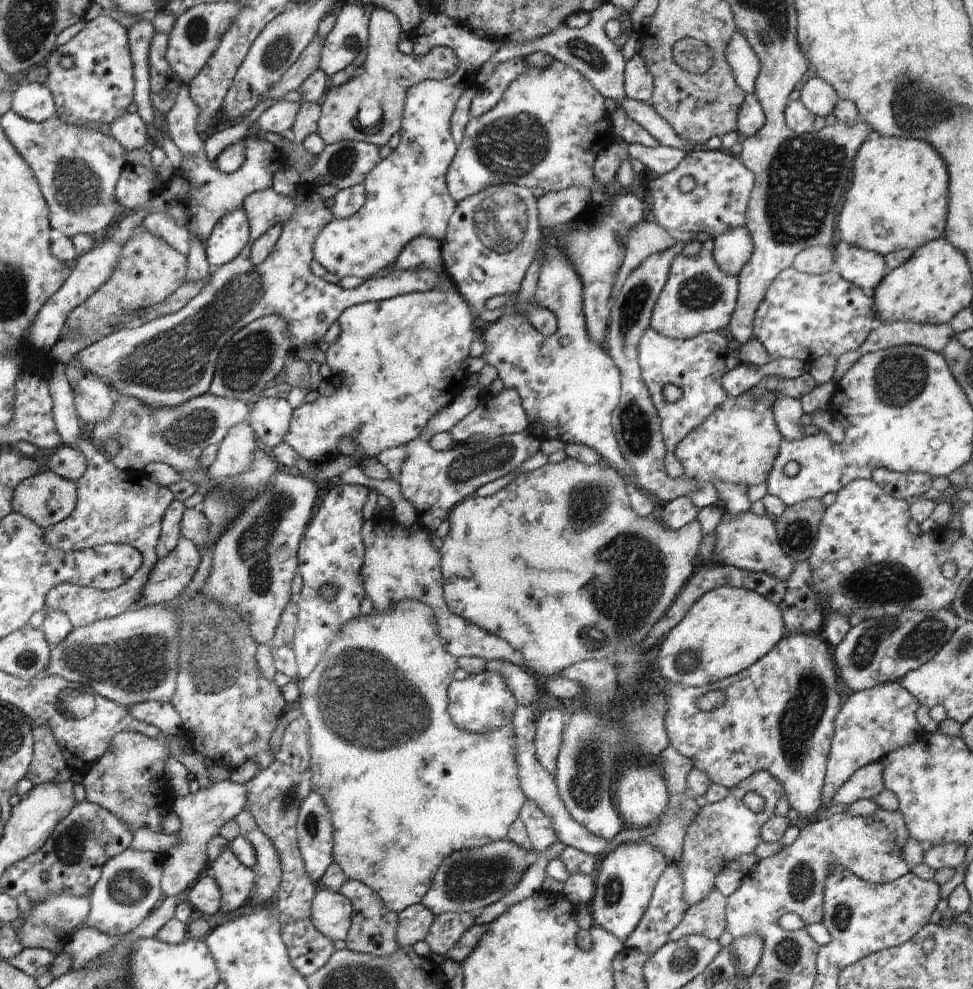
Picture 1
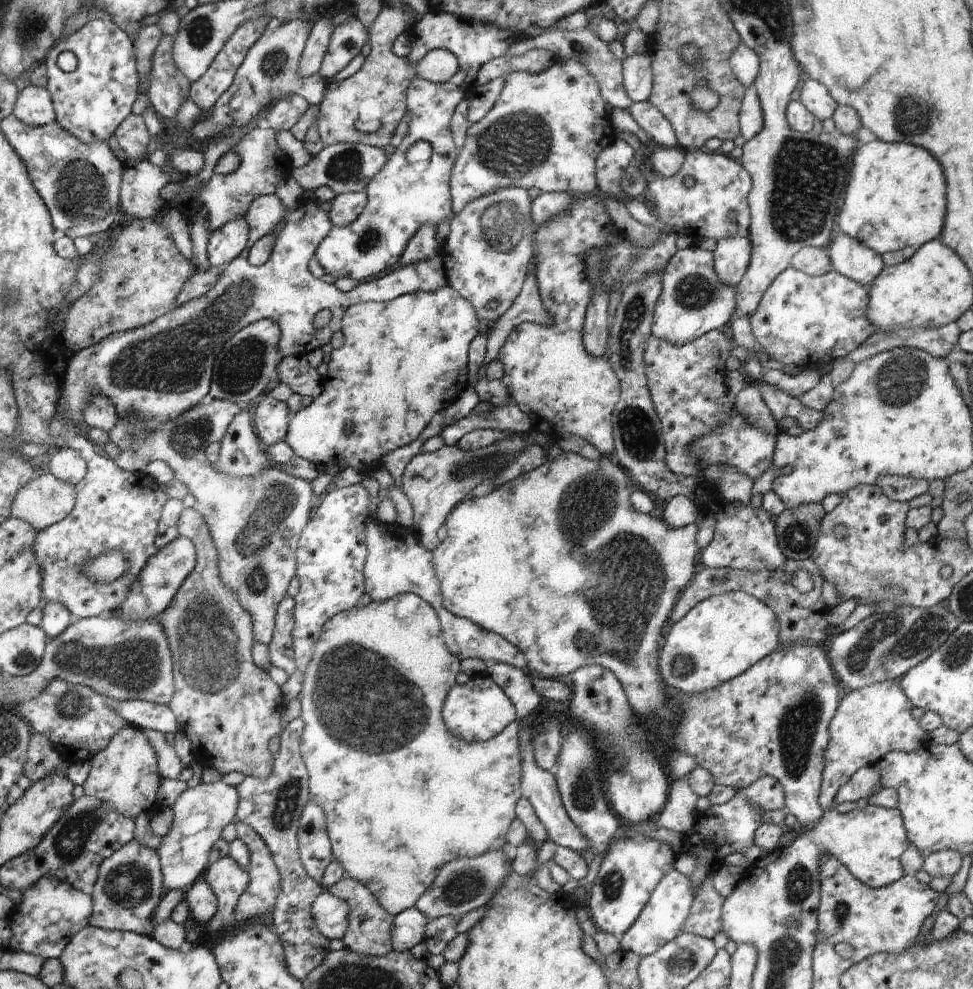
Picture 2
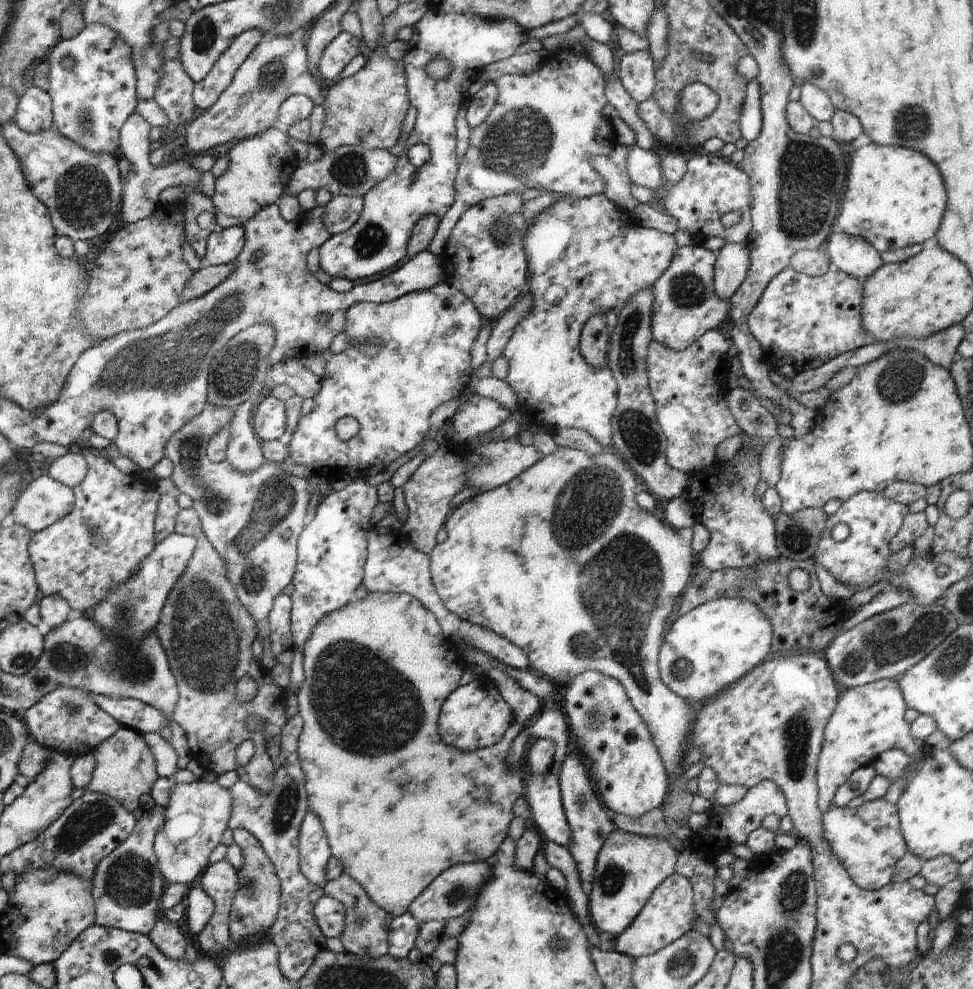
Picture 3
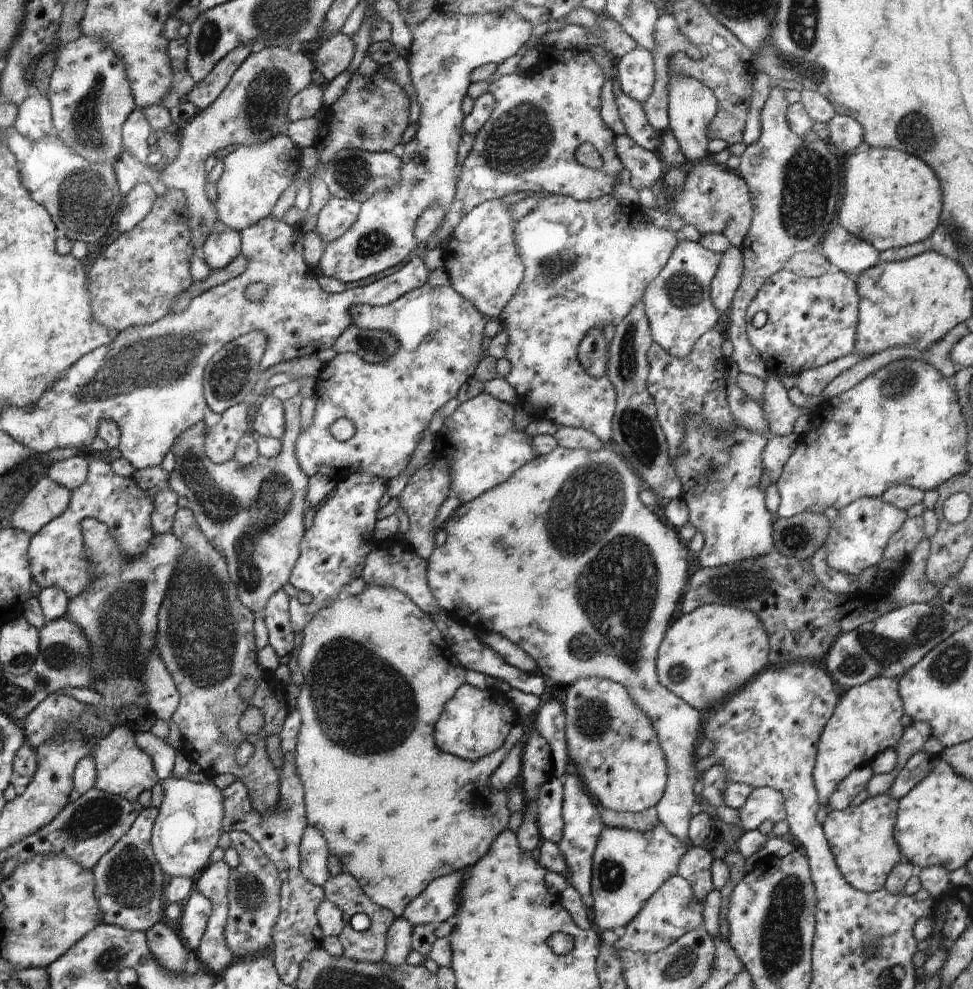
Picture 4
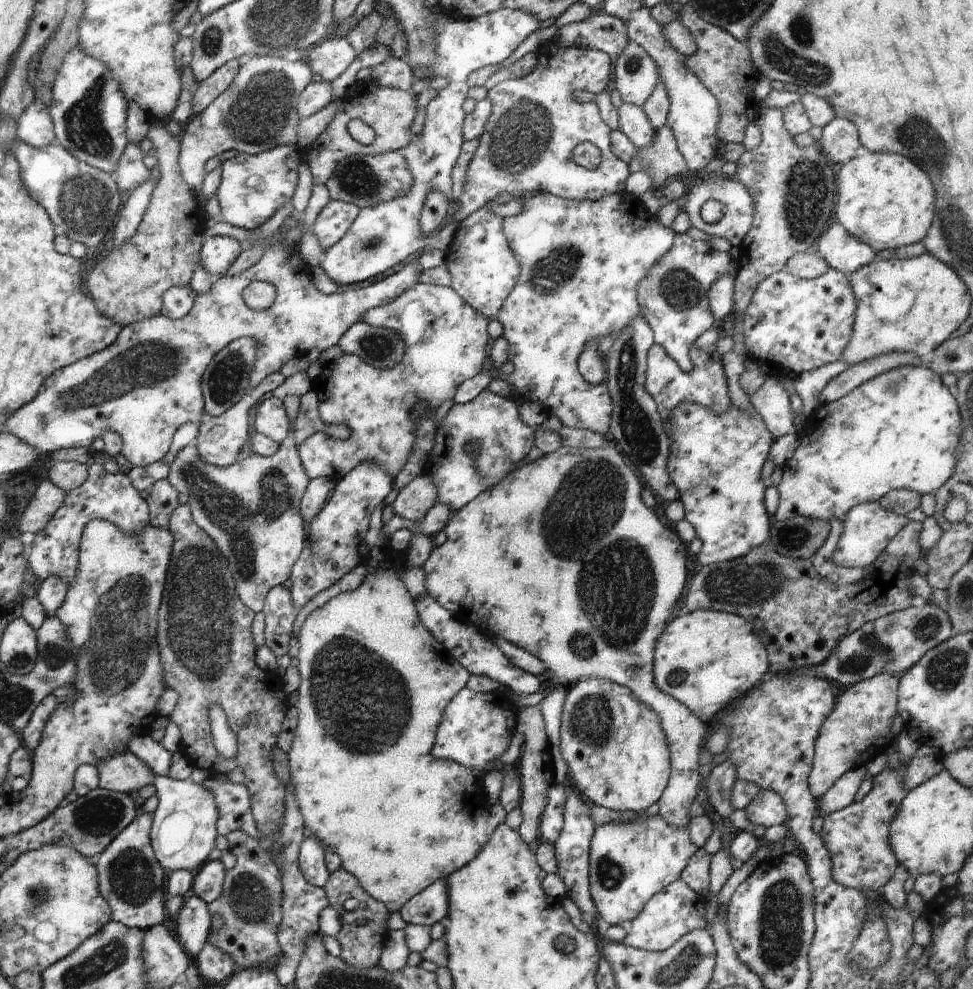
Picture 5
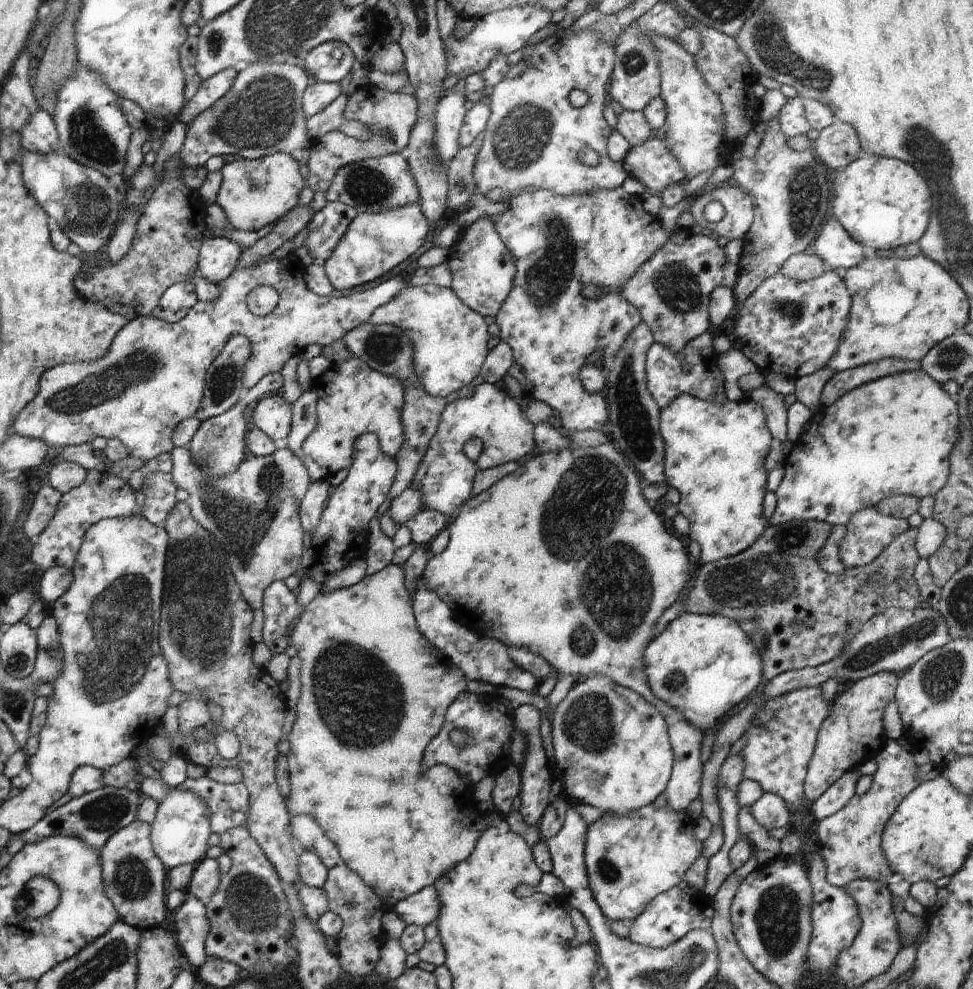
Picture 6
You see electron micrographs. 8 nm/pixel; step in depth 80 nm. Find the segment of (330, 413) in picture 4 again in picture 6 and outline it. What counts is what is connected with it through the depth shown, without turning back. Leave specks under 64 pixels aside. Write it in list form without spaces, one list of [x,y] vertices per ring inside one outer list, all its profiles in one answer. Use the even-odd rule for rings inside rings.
[[[420,285],[419,287],[404,287],[391,301],[379,306],[369,318],[373,325],[390,325],[401,328],[413,342],[413,361],[415,371],[419,376],[424,390],[433,397],[446,398],[451,392],[460,390],[470,384],[480,374],[483,362],[488,354],[488,340],[486,320],[481,314],[466,306],[453,293],[451,288],[436,285]],[[352,357],[332,365],[320,378],[313,378],[312,390],[318,396],[317,423],[302,443],[303,464],[313,481],[324,481],[352,464],[353,442],[366,433],[377,434],[380,448],[395,458],[403,441],[401,408],[404,389],[397,378],[371,369],[364,361]]]

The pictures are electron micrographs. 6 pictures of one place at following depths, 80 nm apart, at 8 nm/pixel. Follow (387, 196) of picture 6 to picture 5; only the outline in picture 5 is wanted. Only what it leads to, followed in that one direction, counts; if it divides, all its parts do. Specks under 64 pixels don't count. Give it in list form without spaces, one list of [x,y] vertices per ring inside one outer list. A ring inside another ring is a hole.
[[[392,151],[379,155],[352,155],[337,162],[332,176],[325,182],[332,201],[346,201],[358,210],[375,207],[406,194],[412,186],[413,176],[406,159]]]

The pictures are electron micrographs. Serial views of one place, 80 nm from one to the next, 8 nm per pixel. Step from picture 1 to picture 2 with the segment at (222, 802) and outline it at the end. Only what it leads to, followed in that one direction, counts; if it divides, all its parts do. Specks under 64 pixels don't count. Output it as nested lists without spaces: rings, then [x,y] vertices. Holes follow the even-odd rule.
[[[217,781],[214,783],[199,783],[195,787],[187,787],[171,806],[173,814],[170,818],[173,820],[170,831],[161,836],[162,841],[157,848],[161,871],[163,874],[163,884],[165,890],[180,890],[190,887],[196,881],[201,880],[209,867],[208,855],[214,842],[218,840],[222,830],[227,824],[234,822],[236,809],[239,803],[239,796],[235,787],[231,787]]]

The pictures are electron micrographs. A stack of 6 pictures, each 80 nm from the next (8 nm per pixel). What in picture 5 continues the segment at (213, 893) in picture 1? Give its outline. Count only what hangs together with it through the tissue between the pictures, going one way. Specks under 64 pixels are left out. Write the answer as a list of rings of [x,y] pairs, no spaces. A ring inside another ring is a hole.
[[[189,894],[177,912],[176,934],[192,961],[202,952],[212,930],[212,922],[214,920],[207,902],[199,896]]]

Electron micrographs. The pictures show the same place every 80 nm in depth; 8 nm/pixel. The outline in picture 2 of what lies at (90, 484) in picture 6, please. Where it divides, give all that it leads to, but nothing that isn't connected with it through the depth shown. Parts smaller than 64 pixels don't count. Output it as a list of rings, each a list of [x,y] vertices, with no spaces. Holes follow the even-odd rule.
[[[78,431],[65,440],[66,447],[74,449],[82,455],[87,464],[87,473],[84,478],[75,484],[76,504],[72,512],[64,520],[37,531],[33,542],[33,554],[42,570],[41,587],[44,601],[61,602],[73,614],[74,620],[108,615],[120,604],[125,594],[130,590],[132,582],[137,579],[148,559],[157,553],[155,538],[164,503],[170,498],[162,487],[152,477],[144,472],[131,473],[120,469],[112,459],[96,454],[96,446],[84,438]],[[117,549],[129,557],[128,570],[116,578],[114,582],[101,583],[90,578],[84,571],[82,558],[99,557],[106,550]]]

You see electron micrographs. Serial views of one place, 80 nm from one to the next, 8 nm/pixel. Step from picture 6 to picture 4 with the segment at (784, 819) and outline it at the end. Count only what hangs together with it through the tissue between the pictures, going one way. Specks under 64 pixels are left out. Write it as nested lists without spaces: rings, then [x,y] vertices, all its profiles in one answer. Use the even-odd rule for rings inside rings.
[[[770,787],[752,789],[748,800],[739,808],[740,823],[737,827],[756,831],[763,822],[776,823],[787,817],[783,794]]]

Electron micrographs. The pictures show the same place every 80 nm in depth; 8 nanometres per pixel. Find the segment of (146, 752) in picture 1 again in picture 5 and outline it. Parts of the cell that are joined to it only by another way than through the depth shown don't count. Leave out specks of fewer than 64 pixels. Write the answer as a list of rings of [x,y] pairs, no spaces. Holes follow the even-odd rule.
[[[128,747],[112,755],[110,759],[100,761],[96,768],[100,788],[114,792],[132,794],[155,781],[155,774],[152,770],[130,752]]]

